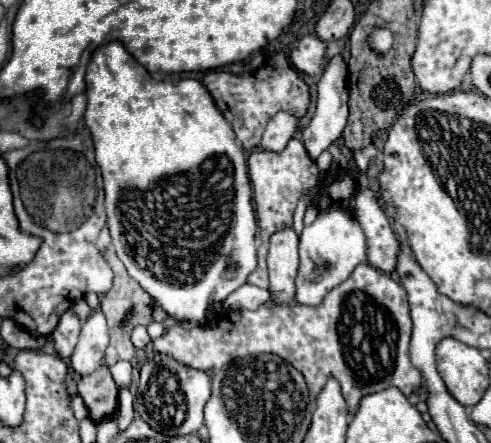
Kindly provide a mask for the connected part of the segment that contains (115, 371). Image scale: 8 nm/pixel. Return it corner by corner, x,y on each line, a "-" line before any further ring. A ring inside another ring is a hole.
118,361
116,365
110,367
110,373
112,373
112,379
116,381
116,387
118,387
118,389
130,387
130,381
132,381
132,367
130,367
128,361

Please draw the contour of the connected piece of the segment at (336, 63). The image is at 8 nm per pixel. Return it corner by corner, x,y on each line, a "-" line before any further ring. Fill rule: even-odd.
342,55
330,57
326,63
318,85
316,85
316,113
310,121
310,125
302,131
302,143
312,159
316,159
322,151
326,151
344,131
348,119
348,89
346,89
346,63

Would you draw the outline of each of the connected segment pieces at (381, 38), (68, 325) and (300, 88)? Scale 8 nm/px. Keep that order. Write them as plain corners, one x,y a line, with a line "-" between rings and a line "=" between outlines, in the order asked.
376,27
368,35
368,45
378,57
384,57
384,53
388,53
388,49
392,47
392,33
384,27
=
68,309
60,317
58,327
52,331
56,353
62,359
68,359
72,355
72,351
76,347
76,341
78,341
78,335
80,335
80,319
78,319
76,313
72,313
72,309
=
282,53
266,57
264,65
256,71
256,75
232,75
228,71
208,71
204,75
204,87
210,91
222,115
232,123
236,137
248,151
260,145
264,127
270,121
270,117
274,117
278,111
290,111
296,117
304,117
310,103
308,85
302,81
296,69
292,69
288,57

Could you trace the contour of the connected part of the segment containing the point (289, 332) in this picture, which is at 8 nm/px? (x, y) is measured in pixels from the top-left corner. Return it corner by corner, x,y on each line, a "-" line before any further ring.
368,263
358,265
352,277
332,289
320,305
260,305
256,311
244,309
240,315
240,321
216,343
214,327
210,325
198,325
194,329
174,325
152,341
154,351
200,371
222,369
228,361
246,355
274,353
304,375
314,397
328,377
338,379
350,413
356,413
358,401
368,393
398,387
408,397
422,385
422,375
408,357
412,321
406,293
390,275

